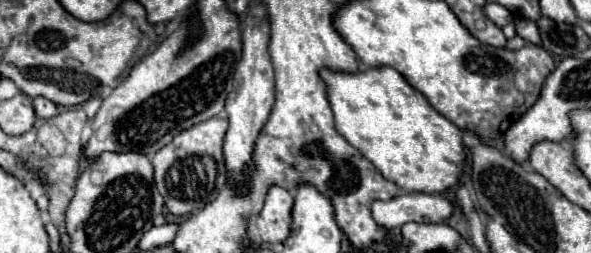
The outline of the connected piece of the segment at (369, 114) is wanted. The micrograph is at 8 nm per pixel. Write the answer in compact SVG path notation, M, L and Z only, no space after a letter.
M362 67L352 75L324 69L320 77L328 85L336 129L382 173L384 179L408 193L442 193L458 183L462 173L458 161L466 161L462 131L432 109L428 99L412 89L396 69Z

